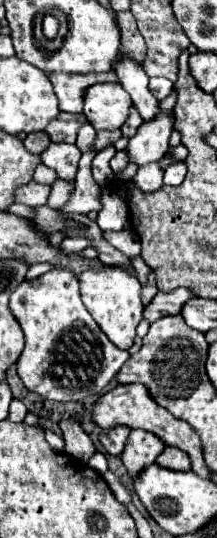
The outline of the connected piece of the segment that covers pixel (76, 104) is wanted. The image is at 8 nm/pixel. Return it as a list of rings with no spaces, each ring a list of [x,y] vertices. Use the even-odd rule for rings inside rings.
[[[114,72],[88,74],[88,76],[50,74],[48,78],[54,84],[54,92],[58,94],[62,112],[82,112],[82,96],[84,96],[84,90],[90,84],[96,84],[96,82],[118,82]]]

